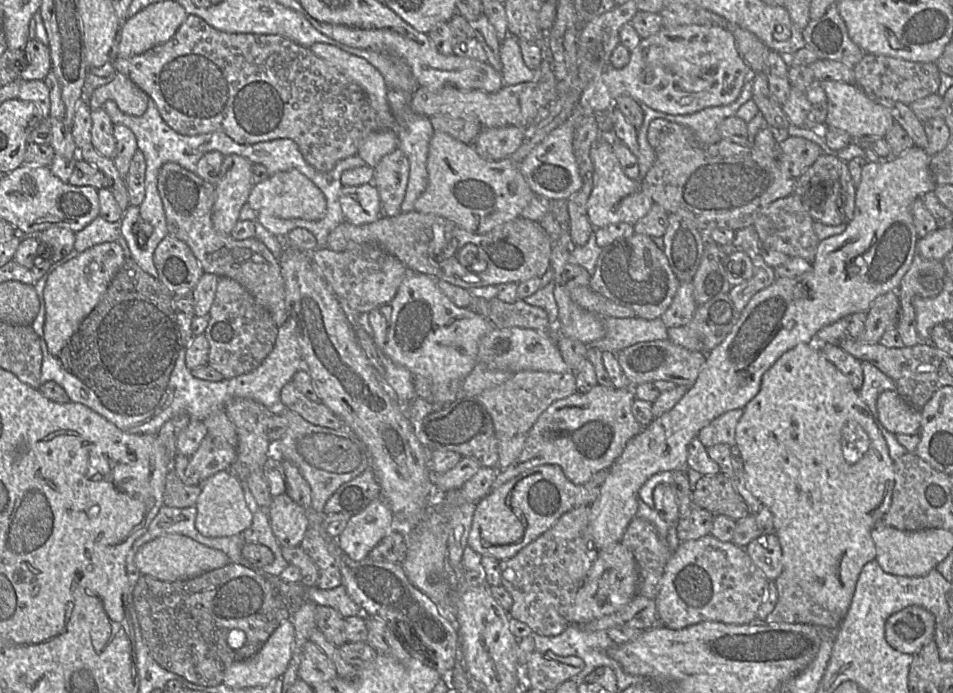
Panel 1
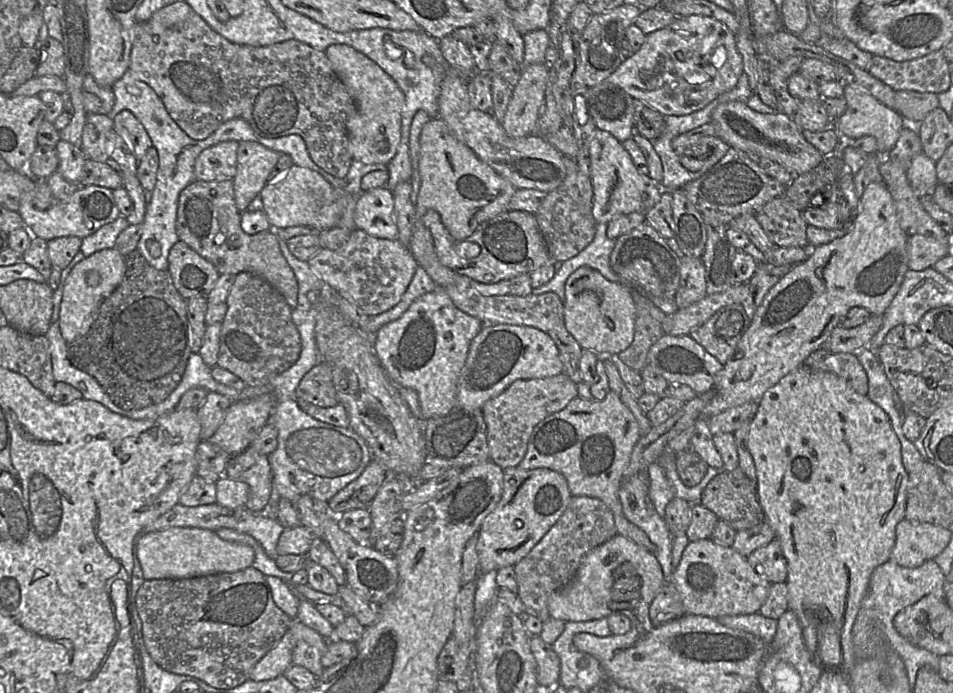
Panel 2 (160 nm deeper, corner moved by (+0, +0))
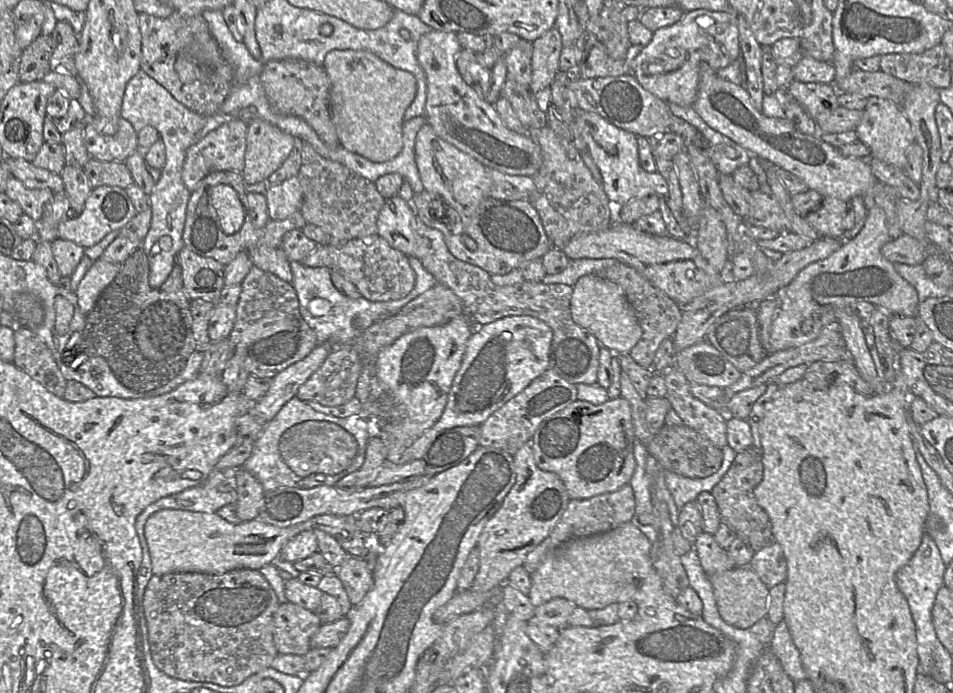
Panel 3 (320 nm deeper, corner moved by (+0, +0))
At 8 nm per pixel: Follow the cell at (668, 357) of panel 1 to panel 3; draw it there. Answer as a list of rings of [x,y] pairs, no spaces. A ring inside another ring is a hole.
[[[706,340],[677,352],[674,367],[684,374],[689,383],[718,388],[731,386],[742,375]]]

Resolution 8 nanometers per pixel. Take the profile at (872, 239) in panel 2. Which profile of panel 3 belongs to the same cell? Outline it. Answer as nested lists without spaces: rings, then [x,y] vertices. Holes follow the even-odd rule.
[[[876,205],[868,210],[865,224],[854,238],[845,240],[842,246],[827,258],[806,266],[785,288],[780,289],[775,294],[778,297],[778,313],[772,321],[770,340],[765,350],[767,355],[815,340],[824,327],[837,322],[839,309],[850,308],[860,301],[870,302],[889,315],[917,316],[920,303],[917,290],[895,270],[894,263],[881,253],[882,246],[890,240],[886,214]]]

